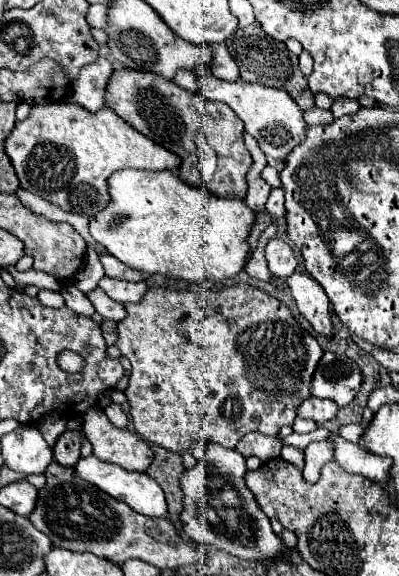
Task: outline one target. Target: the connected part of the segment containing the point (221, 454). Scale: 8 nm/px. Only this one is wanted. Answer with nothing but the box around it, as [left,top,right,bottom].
[181,446,283,560]

